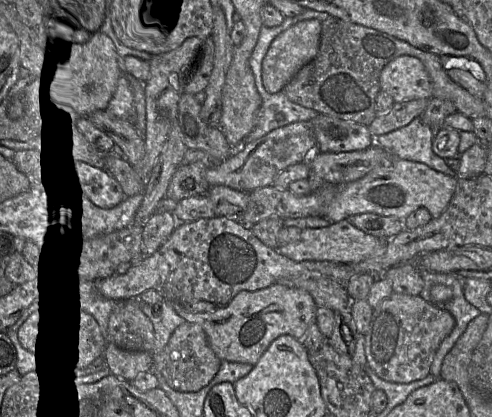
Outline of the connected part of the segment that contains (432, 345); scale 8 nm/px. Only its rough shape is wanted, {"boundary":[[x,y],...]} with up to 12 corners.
{"boundary":[[392,293],[365,333],[383,380],[430,374],[455,319],[420,295]]}

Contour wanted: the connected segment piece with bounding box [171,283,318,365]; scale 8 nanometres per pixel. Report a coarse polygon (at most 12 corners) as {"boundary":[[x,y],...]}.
{"boundary":[[286,283],[243,290],[190,312],[221,361],[256,364],[273,340],[302,340],[309,292]]}

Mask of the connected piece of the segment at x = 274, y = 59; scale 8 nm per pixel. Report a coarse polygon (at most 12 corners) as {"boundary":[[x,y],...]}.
{"boundary":[[321,21],[278,34],[262,62],[262,82],[282,91],[316,57]]}

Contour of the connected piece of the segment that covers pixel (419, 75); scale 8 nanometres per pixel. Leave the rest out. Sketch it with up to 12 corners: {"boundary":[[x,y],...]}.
{"boundary":[[402,55],[387,63],[380,90],[394,102],[430,99],[423,63]]}

